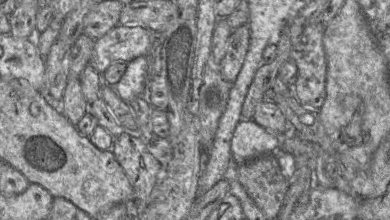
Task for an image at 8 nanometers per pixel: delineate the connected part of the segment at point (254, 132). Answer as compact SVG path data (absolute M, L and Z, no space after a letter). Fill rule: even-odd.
M241 120L231 139L231 158L243 164L262 155L277 152L281 137L259 126L252 120Z

